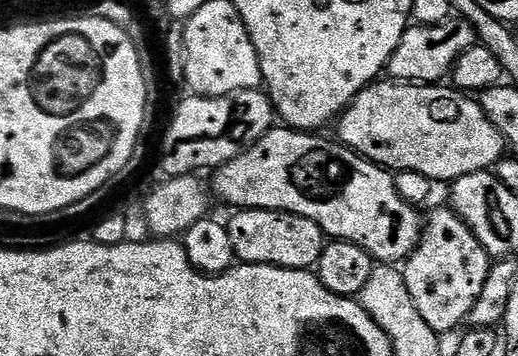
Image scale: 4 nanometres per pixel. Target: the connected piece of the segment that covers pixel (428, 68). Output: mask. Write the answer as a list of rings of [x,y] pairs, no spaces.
[[[453,16],[437,26],[409,25],[394,56],[388,62],[386,74],[397,82],[440,84],[453,73],[455,64],[472,46],[477,45],[476,29],[465,18]]]

